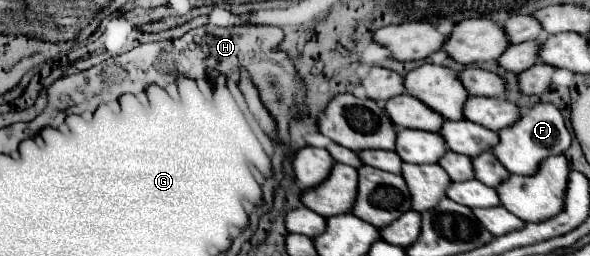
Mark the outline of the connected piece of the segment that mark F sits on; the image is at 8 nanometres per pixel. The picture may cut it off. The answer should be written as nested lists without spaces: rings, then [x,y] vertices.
[[[537,104],[531,110],[523,112],[517,124],[499,132],[499,144],[493,146],[493,152],[507,170],[519,170],[519,174],[527,176],[539,170],[539,162],[543,162],[543,158],[563,154],[569,148],[569,144],[571,134],[565,128],[561,112],[553,104]]]

